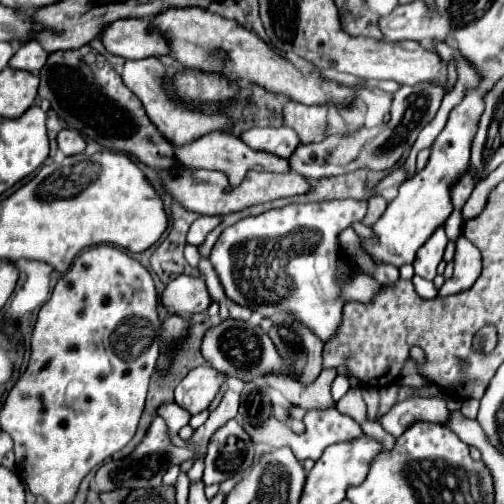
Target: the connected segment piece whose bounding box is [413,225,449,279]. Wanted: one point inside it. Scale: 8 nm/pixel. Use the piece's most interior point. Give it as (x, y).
(429, 256)

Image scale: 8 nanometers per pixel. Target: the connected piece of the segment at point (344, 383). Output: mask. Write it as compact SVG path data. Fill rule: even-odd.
M338 374L331 386L333 399L335 399L335 401L339 401L347 391L349 391L348 378L345 375Z

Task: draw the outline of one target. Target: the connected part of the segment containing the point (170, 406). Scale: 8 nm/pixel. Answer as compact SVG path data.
M163 403L157 409L157 413L167 423L167 435L169 435L169 439L173 439L179 433L179 429L185 427L189 423L189 419L191 419L191 415L185 409L181 409L177 403Z

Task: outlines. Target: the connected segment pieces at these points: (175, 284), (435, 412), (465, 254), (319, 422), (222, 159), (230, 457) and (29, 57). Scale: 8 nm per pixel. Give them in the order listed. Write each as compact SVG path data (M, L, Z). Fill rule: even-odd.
M179 275L161 293L161 303L169 313L191 315L203 313L209 307L211 297L207 293L205 283L199 277Z
M411 395L405 401L397 403L387 411L385 415L379 417L379 423L387 433L393 437L401 435L411 423L415 421L433 421L433 423L443 423L445 415L449 415L449 409L445 405L445 399L441 397L419 397Z
M461 233L455 241L453 276L439 289L439 297L460 293L469 289L481 273L481 252Z
M335 407L327 411L307 411L303 417L305 433L295 435L281 421L273 435L273 447L289 445L299 461L321 455L329 445L341 441L353 441L365 435L361 427L347 415L341 415Z
M211 131L187 145L173 145L175 159L189 169L209 169L209 171L221 171L227 175L231 183L241 183L245 173L249 169L253 171L271 171L271 173L285 173L289 171L287 159L281 159L277 155L265 153L265 151L255 151L249 145L245 145L239 137L223 133L223 131Z
M229 419L209 439L207 453L203 459L203 483L223 483L225 479L241 475L253 465L253 457L255 449L249 435L235 419Z
M29 41L17 49L17 53L9 61L9 67L29 73L39 73L39 69L45 65L47 55L49 53L37 41Z

